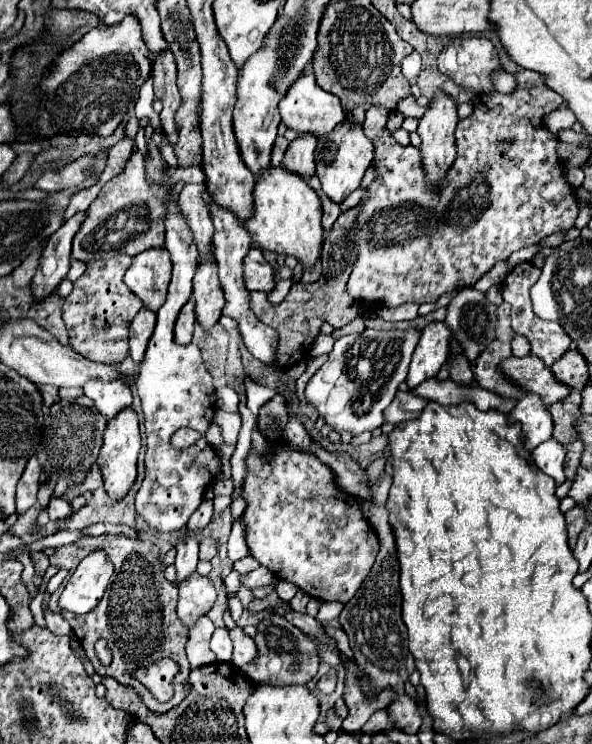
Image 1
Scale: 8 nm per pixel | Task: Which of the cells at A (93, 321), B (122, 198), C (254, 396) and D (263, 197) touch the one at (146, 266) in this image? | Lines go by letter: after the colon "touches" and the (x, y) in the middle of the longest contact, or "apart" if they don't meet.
A: touches (127, 285)
B: touches (147, 249)
C: apart
D: apart

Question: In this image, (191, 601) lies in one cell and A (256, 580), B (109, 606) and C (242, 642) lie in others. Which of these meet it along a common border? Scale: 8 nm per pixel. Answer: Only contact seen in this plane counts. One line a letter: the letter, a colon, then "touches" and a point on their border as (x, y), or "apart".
A: apart
B: touches (176, 609)
C: apart

